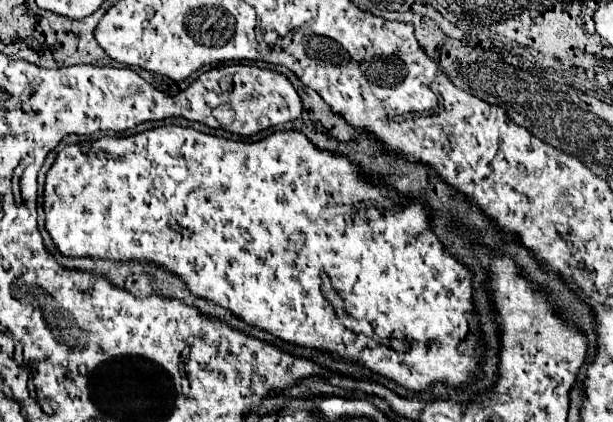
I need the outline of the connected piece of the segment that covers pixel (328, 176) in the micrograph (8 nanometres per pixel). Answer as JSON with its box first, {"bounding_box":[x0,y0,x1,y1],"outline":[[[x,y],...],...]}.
{"bounding_box":[43,125,479,391],"outline":[[[163,125],[163,127],[155,127],[149,131],[137,133],[133,137],[131,135],[129,137],[101,137],[101,139],[93,141],[87,151],[83,151],[81,145],[67,145],[65,149],[61,149],[57,153],[55,163],[47,173],[43,195],[45,195],[43,207],[45,207],[45,215],[47,215],[45,227],[47,227],[49,235],[53,237],[53,243],[57,245],[57,249],[63,255],[107,257],[113,261],[131,261],[131,259],[153,261],[157,265],[163,265],[167,271],[183,277],[187,287],[195,295],[207,297],[207,299],[219,303],[221,307],[233,311],[237,317],[245,319],[247,323],[257,325],[283,341],[289,341],[293,345],[303,345],[303,347],[317,347],[321,351],[329,351],[329,353],[339,355],[343,359],[359,361],[361,365],[369,367],[371,371],[391,369],[389,353],[379,353],[379,345],[383,347],[383,343],[379,343],[367,335],[353,333],[341,325],[335,309],[329,305],[323,294],[323,283],[320,278],[321,267],[323,267],[323,269],[327,269],[327,275],[331,277],[333,287],[343,295],[345,311],[349,315],[353,315],[355,319],[367,319],[381,339],[397,337],[397,339],[417,341],[407,351],[407,363],[403,363],[403,365],[407,365],[407,367],[403,367],[407,371],[395,373],[395,381],[399,385],[403,385],[405,389],[413,389],[413,391],[423,391],[429,385],[433,385],[435,381],[443,381],[447,387],[459,387],[459,385],[465,385],[473,373],[477,373],[479,361],[475,357],[461,355],[457,349],[459,343],[467,337],[467,333],[471,329],[469,325],[475,323],[475,311],[473,311],[473,303],[471,303],[471,273],[461,263],[457,263],[455,259],[451,259],[449,255],[443,253],[443,247],[437,241],[437,237],[433,233],[429,233],[427,211],[417,201],[407,201],[407,199],[399,199],[399,197],[395,199],[395,193],[387,191],[385,187],[373,187],[369,183],[365,183],[359,177],[359,169],[355,165],[351,165],[347,159],[327,153],[327,151],[321,151],[321,149],[315,149],[315,145],[311,145],[311,141],[307,137],[297,135],[295,131],[273,133],[261,141],[243,143],[243,141],[215,137],[215,135],[205,135],[205,133],[199,133],[191,127]]]}

